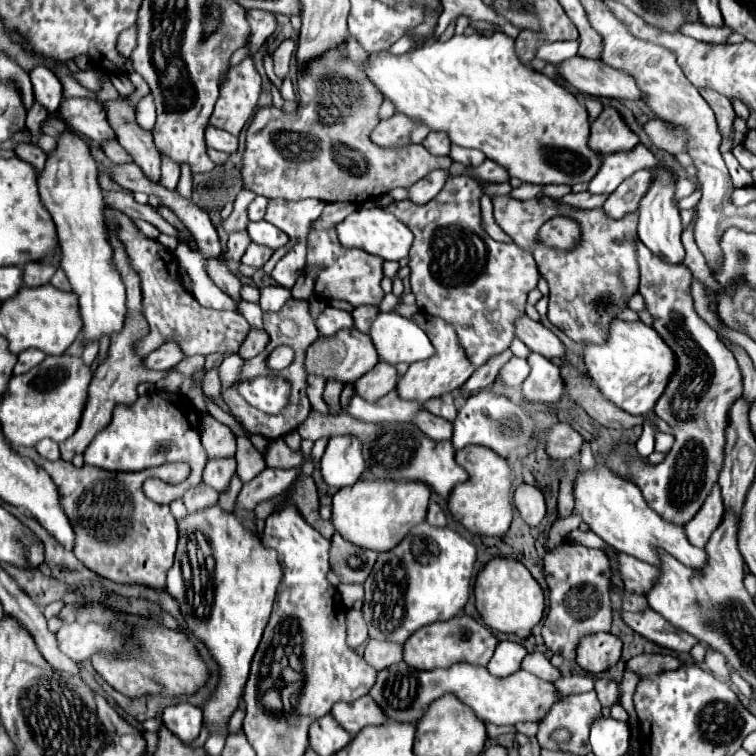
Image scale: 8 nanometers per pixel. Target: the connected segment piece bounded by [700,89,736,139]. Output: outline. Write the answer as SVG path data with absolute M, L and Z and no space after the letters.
M700 91L700 95L706 99L706 103L712 107L712 111L716 113L716 121L718 121L718 129L724 137L732 139L732 133L734 133L734 109L732 109L732 103L720 95L720 93L714 93L714 91Z

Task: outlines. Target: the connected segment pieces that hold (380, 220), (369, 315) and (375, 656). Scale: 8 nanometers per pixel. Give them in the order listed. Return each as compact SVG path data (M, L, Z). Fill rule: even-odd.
M358 209L358 211L350 213L342 223L338 223L336 231L338 231L338 239L340 239L342 247L346 247L346 249L356 247L366 253L378 255L386 261L400 261L400 259L408 257L408 249L414 243L414 235L408 231L408 227L384 209Z
M362 305L362 307L356 307L352 311L352 317L354 317L354 327L362 333L368 333L370 329L370 323L376 319L378 315L378 307L370 307L370 305Z
M370 639L370 643L366 645L366 651L364 651L364 659L376 671L382 671L382 669L386 669L386 667L402 661L402 645Z

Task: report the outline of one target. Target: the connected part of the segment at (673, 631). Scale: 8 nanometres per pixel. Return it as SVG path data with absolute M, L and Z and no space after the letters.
M654 611L622 613L622 621L634 633L642 635L644 639L656 643L658 647L676 651L676 653L690 653L694 645L704 645L704 649L712 649L706 643L700 643L698 639L694 639L690 633L674 627L672 623L668 623L666 619L662 619L662 615L658 615Z

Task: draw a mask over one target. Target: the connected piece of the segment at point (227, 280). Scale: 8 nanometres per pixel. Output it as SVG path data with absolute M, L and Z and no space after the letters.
M210 259L206 269L208 269L210 279L216 283L216 287L220 287L226 295L230 295L234 299L236 307L238 307L238 303L242 301L242 297L240 297L240 289L242 289L240 279L220 259Z

